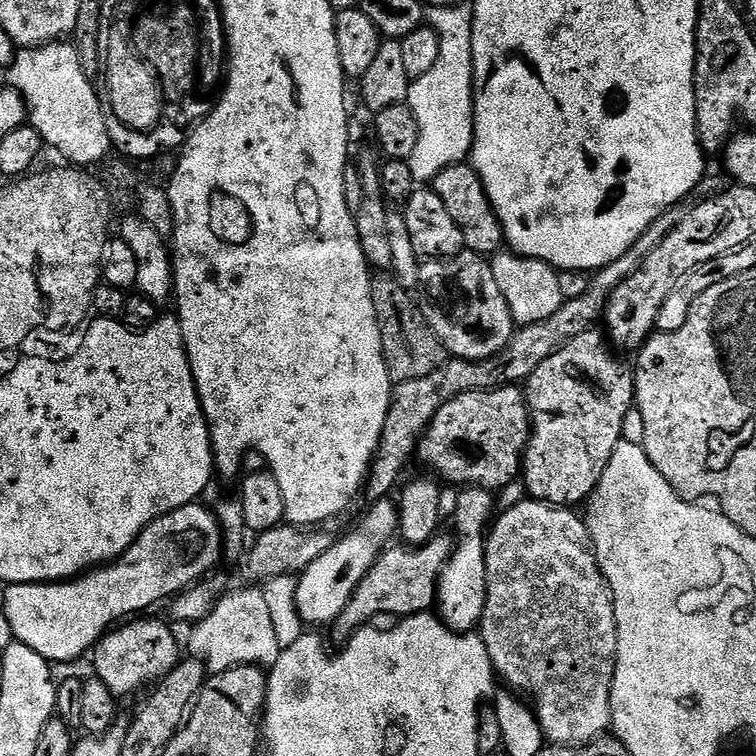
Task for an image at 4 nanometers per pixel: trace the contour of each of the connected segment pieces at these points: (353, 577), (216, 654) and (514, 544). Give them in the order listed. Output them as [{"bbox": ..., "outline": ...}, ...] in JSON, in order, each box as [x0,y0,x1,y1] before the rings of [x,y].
[{"bbox":[296,498,402,625],"outline":[[[392,498],[375,501],[371,505],[372,509],[369,510],[368,517],[345,540],[337,539],[330,550],[326,550],[309,568],[305,568],[303,572],[299,573],[300,585],[296,588],[296,612],[306,623],[331,625],[340,617],[342,610],[346,610],[346,606],[356,593],[356,588],[362,582],[362,578],[374,566],[374,562],[380,557],[381,552],[393,543],[392,535],[394,537],[397,535],[402,523],[402,512],[394,501],[395,499]]]},{"bbox":[188,586,282,674],"outline":[[[248,586],[245,592],[229,591],[221,596],[214,610],[206,619],[191,629],[192,637],[188,640],[188,648],[197,661],[201,661],[211,673],[219,674],[229,672],[232,668],[242,668],[245,666],[264,666],[264,663],[272,664],[280,657],[282,643],[276,637],[276,624],[272,621],[272,604],[264,597],[263,587]]]},{"bbox":[478,498,616,746],"outline":[[[525,498],[503,509],[499,514],[500,521],[492,528],[490,536],[490,572],[494,579],[488,590],[488,606],[486,609],[486,622],[481,623],[478,635],[488,647],[492,658],[492,667],[495,675],[500,676],[508,684],[513,684],[520,692],[532,696],[536,703],[534,714],[539,721],[543,735],[556,746],[579,746],[591,744],[609,731],[612,723],[612,683],[616,673],[616,606],[612,602],[612,590],[604,573],[600,570],[600,563],[596,561],[596,553],[590,543],[587,523],[575,516],[573,509],[568,506],[547,504],[544,500]]]}]

